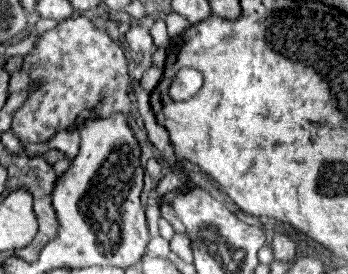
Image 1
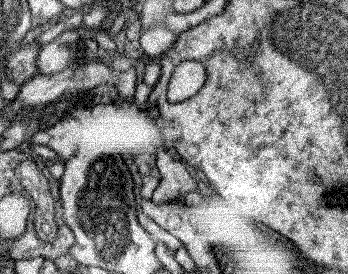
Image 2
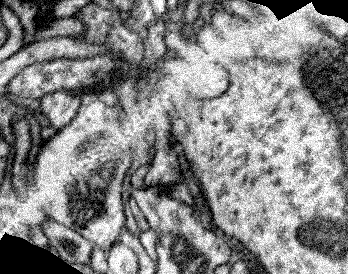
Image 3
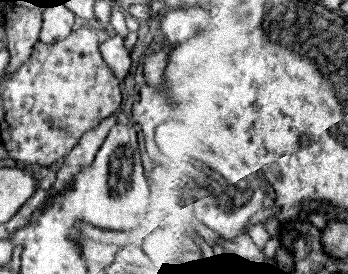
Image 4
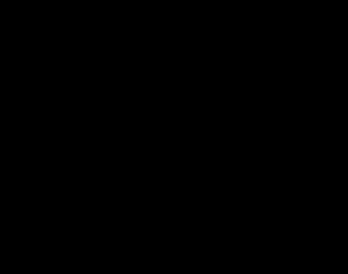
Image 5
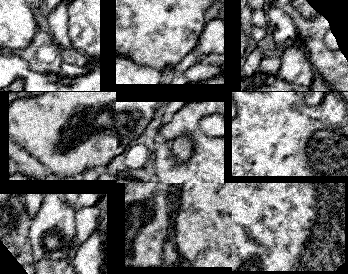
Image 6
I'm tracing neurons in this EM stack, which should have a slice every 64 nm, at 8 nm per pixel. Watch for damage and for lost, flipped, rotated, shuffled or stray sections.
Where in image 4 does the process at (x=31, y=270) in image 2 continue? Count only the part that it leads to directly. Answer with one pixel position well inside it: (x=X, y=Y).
(x=110, y=193)

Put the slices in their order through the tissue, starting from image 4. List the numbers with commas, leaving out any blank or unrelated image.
4, 6, 1, 3, 2

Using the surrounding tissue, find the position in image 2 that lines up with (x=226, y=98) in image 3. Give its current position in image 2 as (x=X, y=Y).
(x=205, y=90)

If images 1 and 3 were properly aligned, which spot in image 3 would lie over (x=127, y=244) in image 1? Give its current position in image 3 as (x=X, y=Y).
(x=100, y=216)

